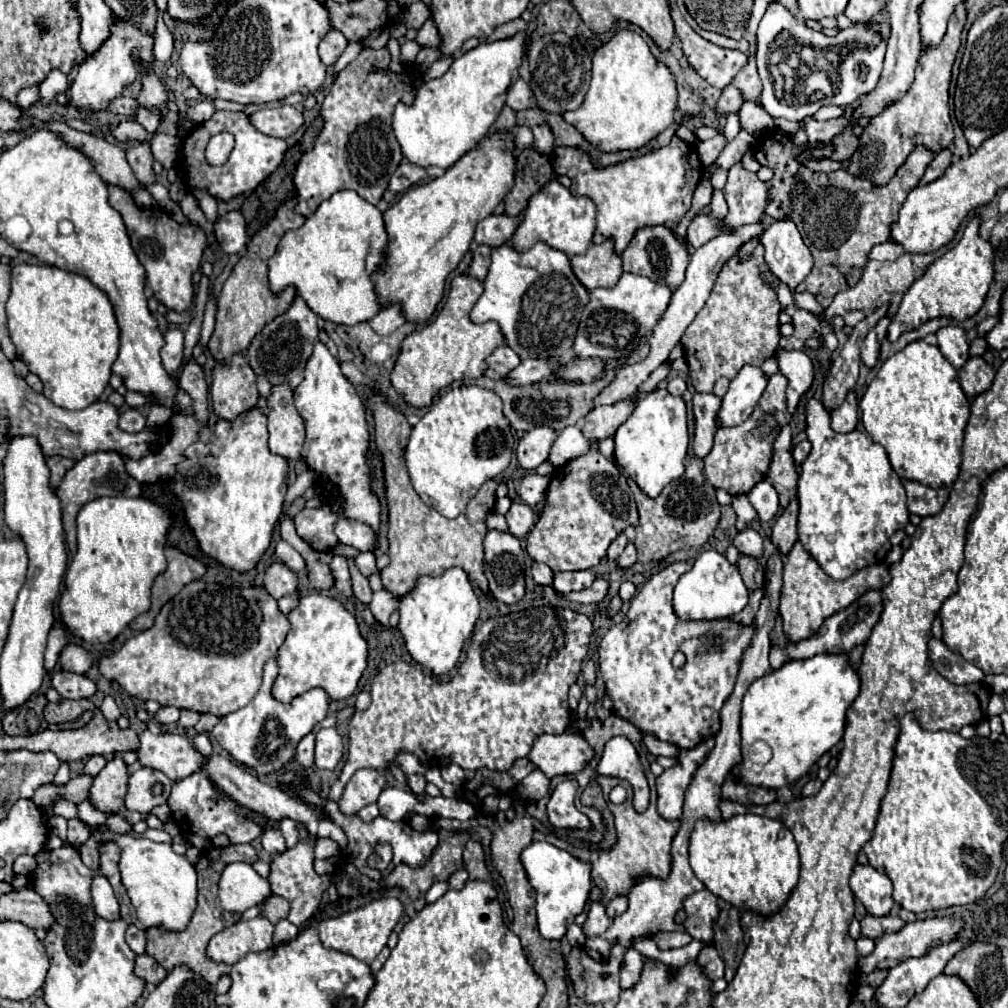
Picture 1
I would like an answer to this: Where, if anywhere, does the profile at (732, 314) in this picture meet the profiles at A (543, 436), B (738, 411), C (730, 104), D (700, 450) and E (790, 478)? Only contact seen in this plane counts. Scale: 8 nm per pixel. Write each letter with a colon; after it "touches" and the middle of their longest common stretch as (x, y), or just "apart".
A: apart
B: touches (742, 367)
C: apart
D: touches (702, 392)
E: apart

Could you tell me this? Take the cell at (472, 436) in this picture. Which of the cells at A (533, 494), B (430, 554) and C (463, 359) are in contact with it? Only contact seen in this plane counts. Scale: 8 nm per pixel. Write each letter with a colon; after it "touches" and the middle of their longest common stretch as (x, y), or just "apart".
A: apart
B: touches (418, 494)
C: touches (443, 388)

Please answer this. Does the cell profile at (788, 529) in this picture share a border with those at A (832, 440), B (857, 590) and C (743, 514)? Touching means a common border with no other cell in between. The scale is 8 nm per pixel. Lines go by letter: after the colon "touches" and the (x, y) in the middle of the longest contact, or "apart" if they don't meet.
A: touches (797, 517)
B: touches (790, 549)
C: apart

